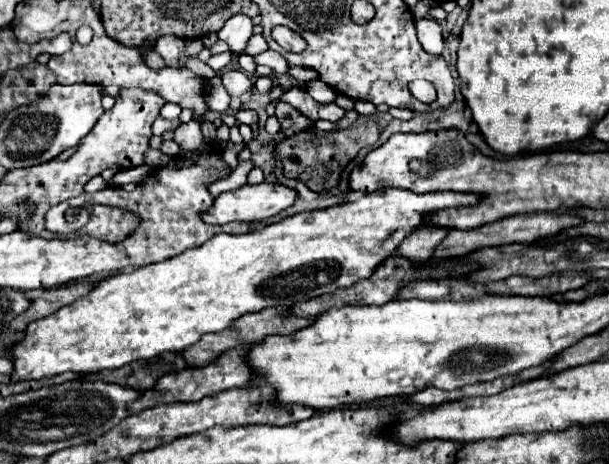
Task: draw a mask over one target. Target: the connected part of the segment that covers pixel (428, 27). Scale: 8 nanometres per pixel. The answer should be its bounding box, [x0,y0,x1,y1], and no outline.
[416,19,444,55]

